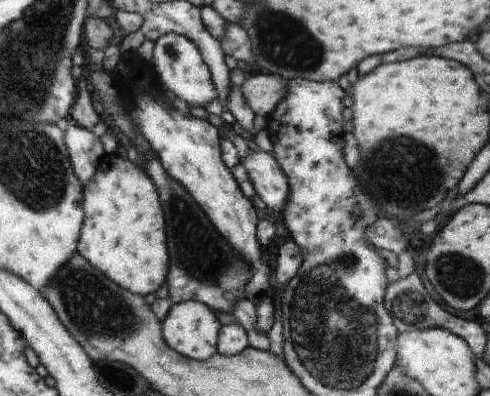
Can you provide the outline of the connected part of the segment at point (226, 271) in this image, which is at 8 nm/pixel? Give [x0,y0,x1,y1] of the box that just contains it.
[147,155,255,313]

